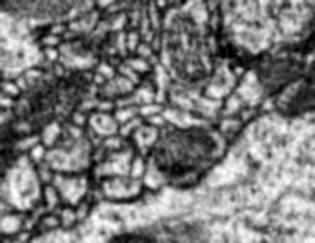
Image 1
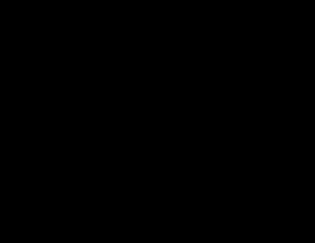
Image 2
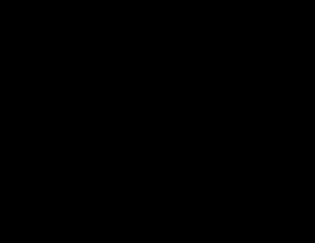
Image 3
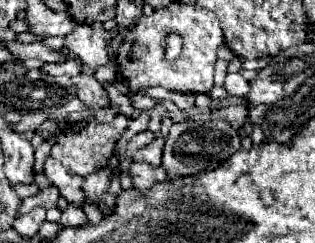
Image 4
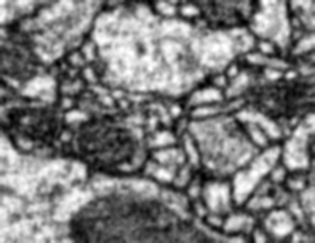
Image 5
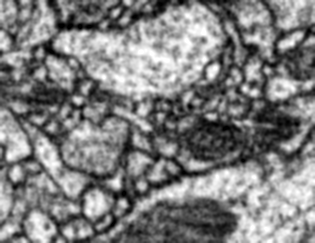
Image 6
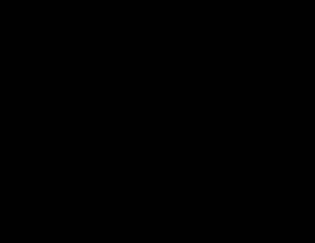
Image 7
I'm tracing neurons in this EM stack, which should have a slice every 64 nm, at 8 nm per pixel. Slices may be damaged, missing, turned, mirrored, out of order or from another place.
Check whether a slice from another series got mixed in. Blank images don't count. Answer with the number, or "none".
none

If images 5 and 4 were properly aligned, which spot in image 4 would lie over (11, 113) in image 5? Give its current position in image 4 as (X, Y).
(303, 113)

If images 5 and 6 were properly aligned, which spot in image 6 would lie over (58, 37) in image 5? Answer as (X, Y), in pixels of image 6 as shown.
(256, 37)

